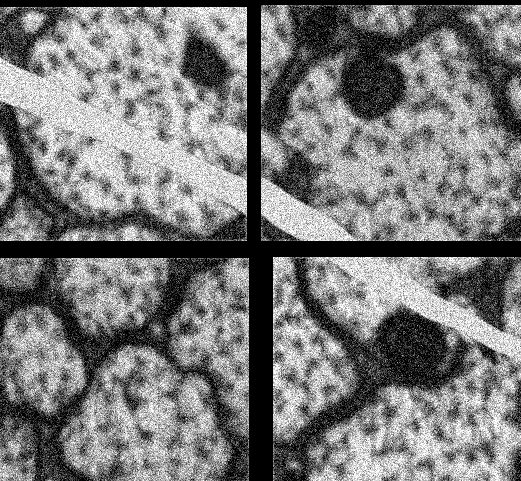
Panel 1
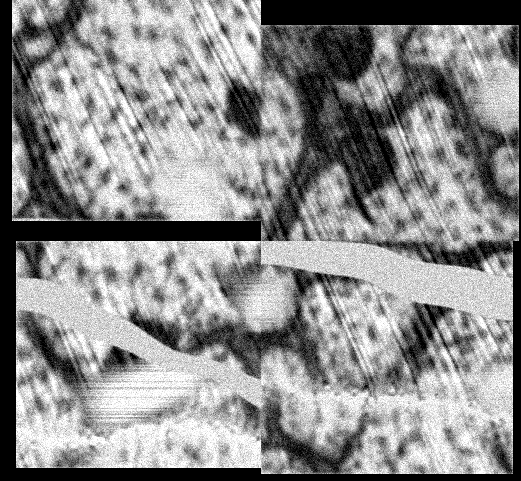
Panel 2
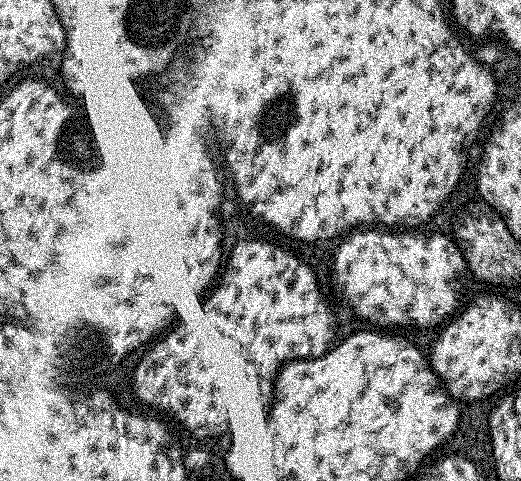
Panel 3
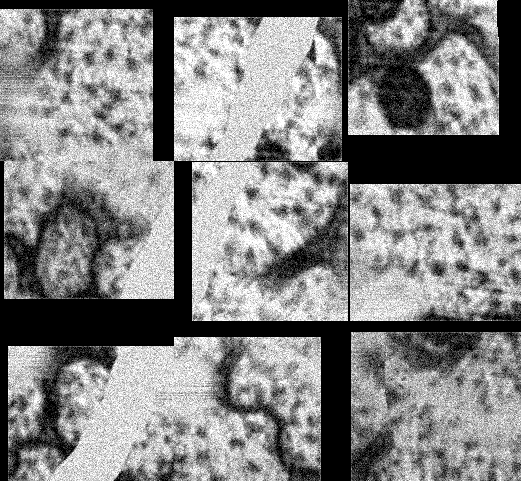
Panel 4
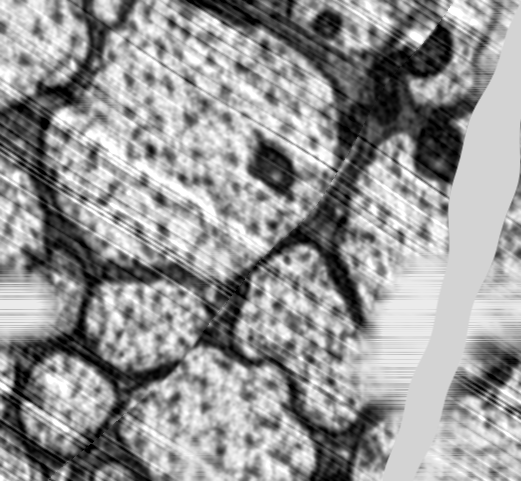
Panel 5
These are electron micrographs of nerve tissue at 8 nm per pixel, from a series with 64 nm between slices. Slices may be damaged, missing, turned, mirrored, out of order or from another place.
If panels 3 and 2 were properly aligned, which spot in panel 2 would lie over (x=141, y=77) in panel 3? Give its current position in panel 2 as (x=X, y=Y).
(x=362, y=116)

